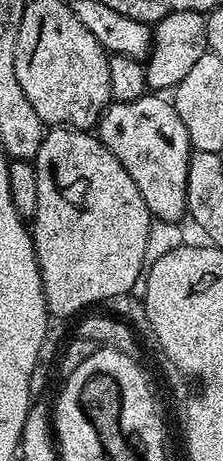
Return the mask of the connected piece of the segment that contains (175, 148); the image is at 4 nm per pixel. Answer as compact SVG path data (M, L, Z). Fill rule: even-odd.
M148 94L133 102L108 104L97 125L97 135L105 147L125 166L129 178L137 182L141 198L155 220L179 222L187 216L187 179L193 151L185 122L170 99Z

